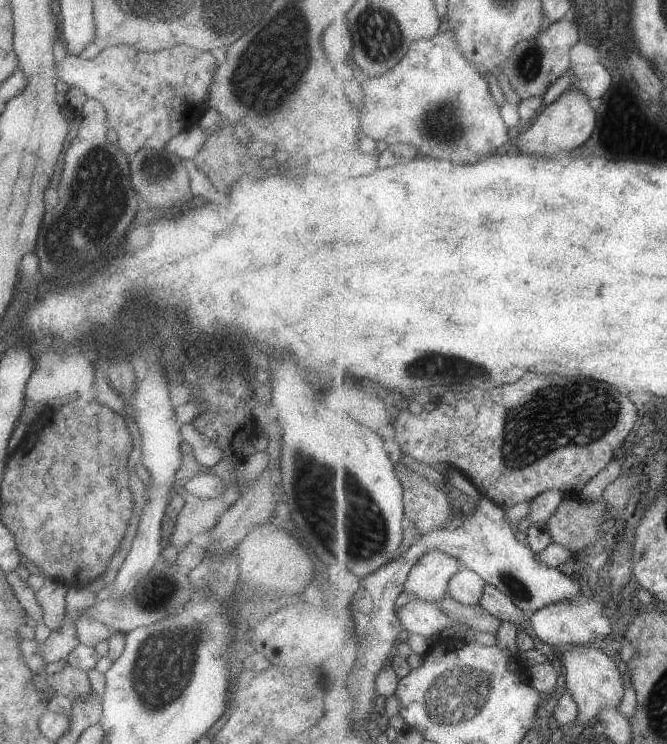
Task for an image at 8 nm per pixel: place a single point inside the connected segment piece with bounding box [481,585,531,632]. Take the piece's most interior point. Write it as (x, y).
(495, 599)

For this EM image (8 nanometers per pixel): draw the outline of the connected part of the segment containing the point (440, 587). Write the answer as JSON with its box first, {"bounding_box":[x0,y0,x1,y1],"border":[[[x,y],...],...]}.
{"bounding_box":[406,550,464,601],"border":[[[430,550],[420,559],[408,578],[406,593],[422,601],[444,600],[450,595],[450,581],[463,570],[464,564],[442,550]]]}

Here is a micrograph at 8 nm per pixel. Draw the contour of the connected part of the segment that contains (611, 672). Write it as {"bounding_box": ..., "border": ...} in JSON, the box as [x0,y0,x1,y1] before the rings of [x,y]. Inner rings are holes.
{"bounding_box":[560,645,628,728],"border":[[[574,645],[562,648],[560,652],[563,654],[567,672],[568,692],[574,695],[581,708],[578,722],[574,722],[572,728],[592,725],[604,708],[621,706],[628,692],[624,683],[624,673],[620,672],[616,660],[604,652],[603,645]]]}

